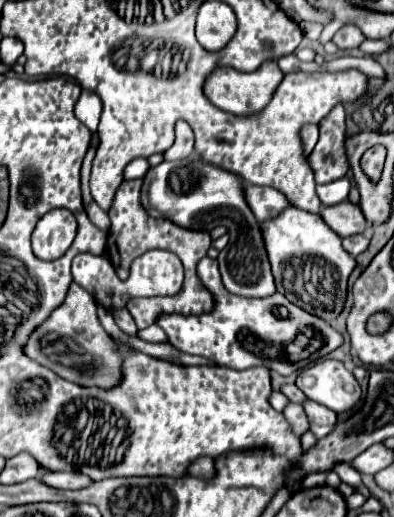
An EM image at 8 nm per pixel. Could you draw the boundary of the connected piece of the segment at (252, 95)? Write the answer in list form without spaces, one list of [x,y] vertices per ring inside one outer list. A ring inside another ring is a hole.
[[[265,61],[259,69],[255,69],[251,73],[241,73],[235,69],[215,69],[209,75],[209,81],[205,83],[205,93],[221,109],[247,117],[247,115],[261,113],[267,107],[267,103],[271,101],[271,95],[273,95],[271,91],[277,89],[281,79],[283,79],[283,71],[277,67],[275,61]]]

